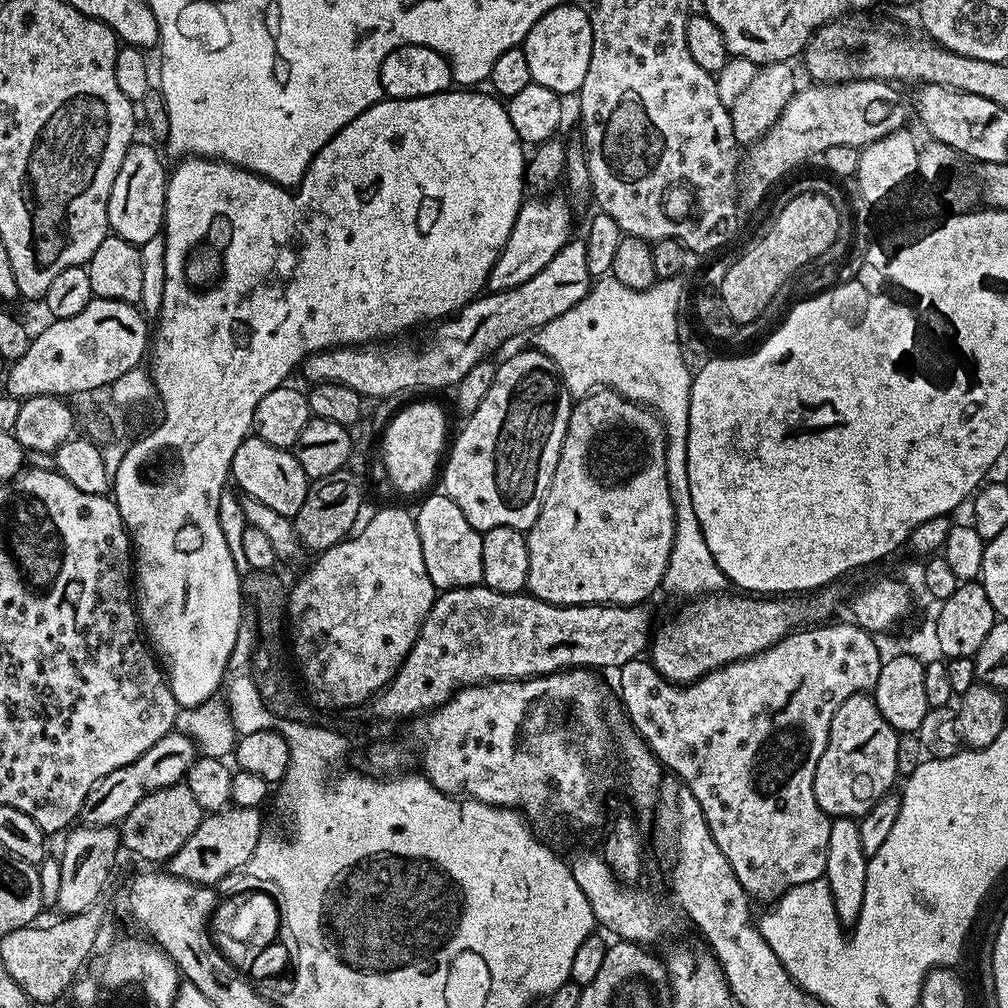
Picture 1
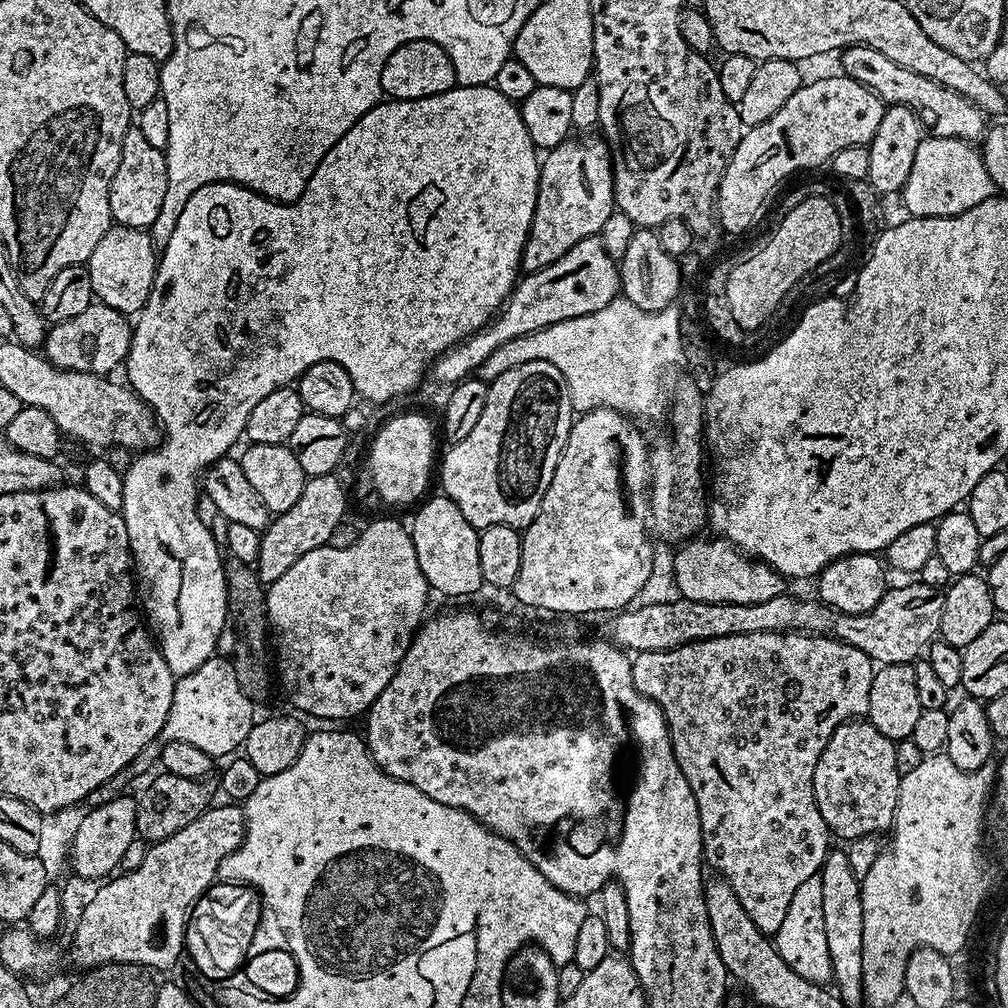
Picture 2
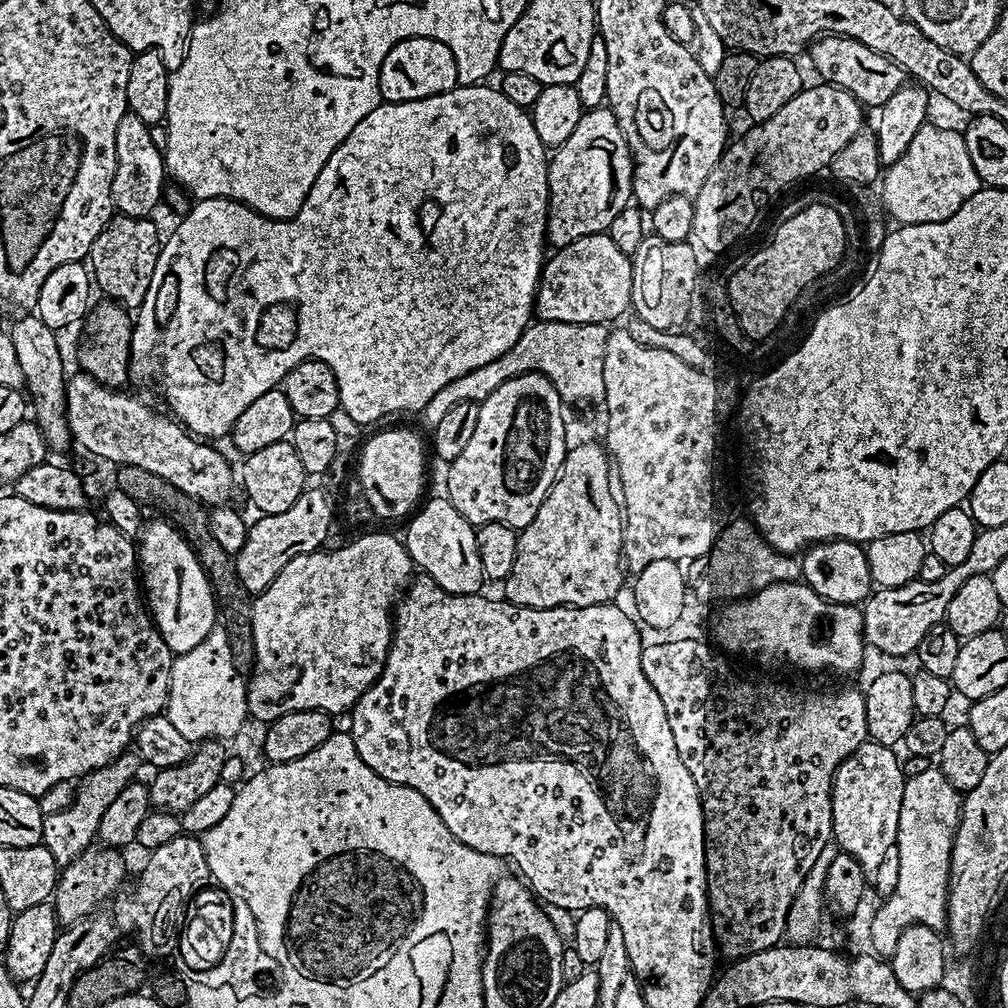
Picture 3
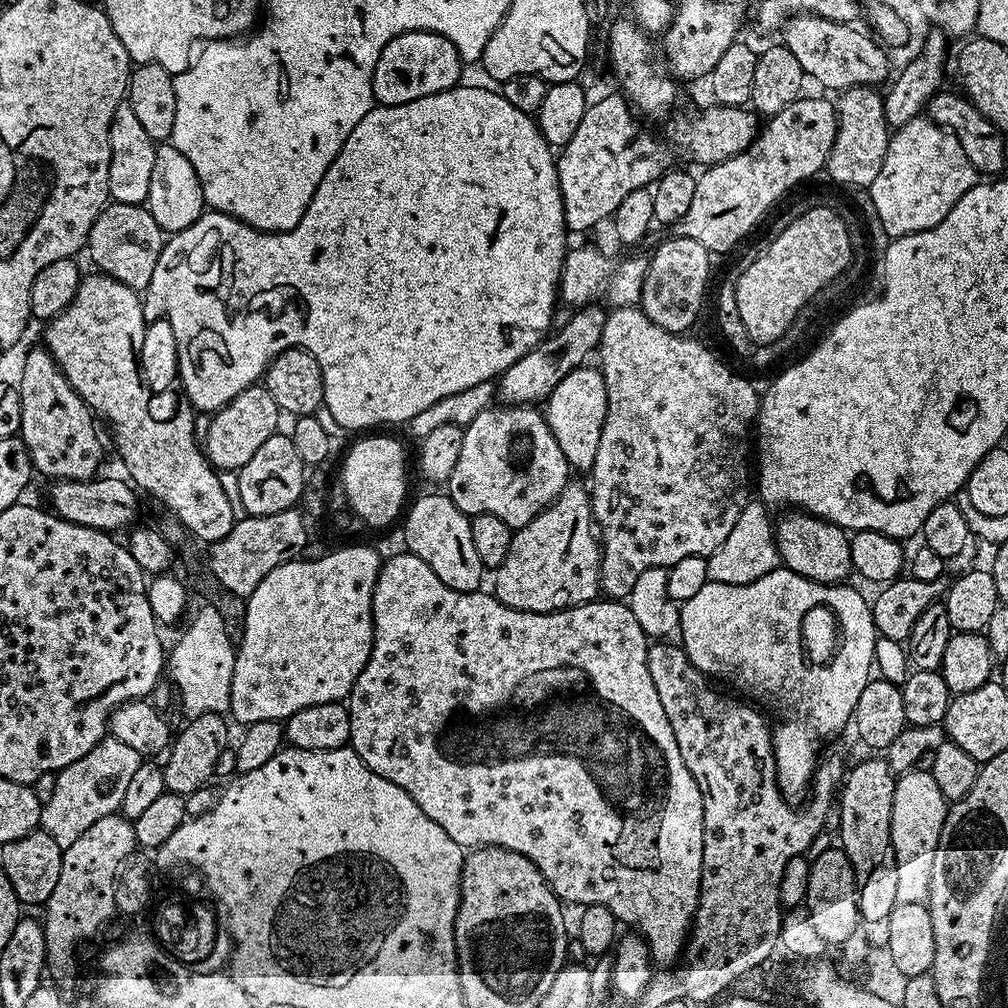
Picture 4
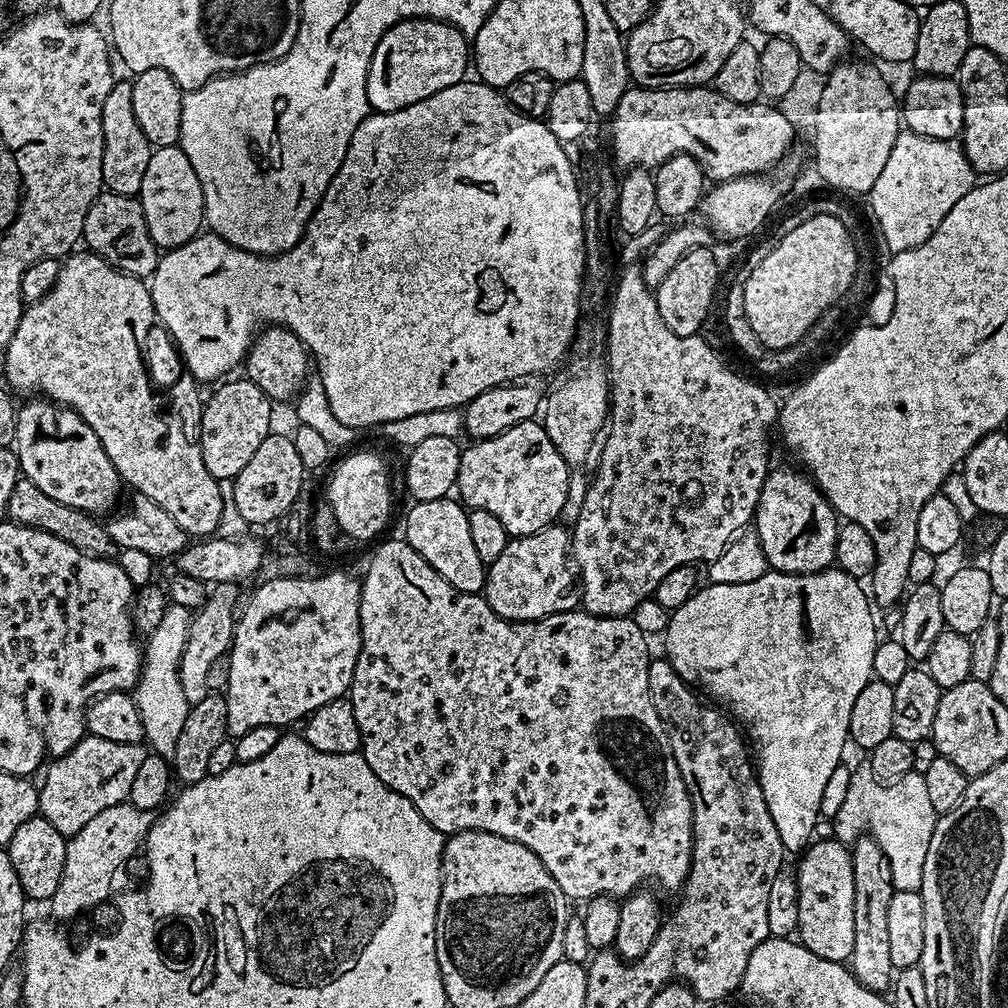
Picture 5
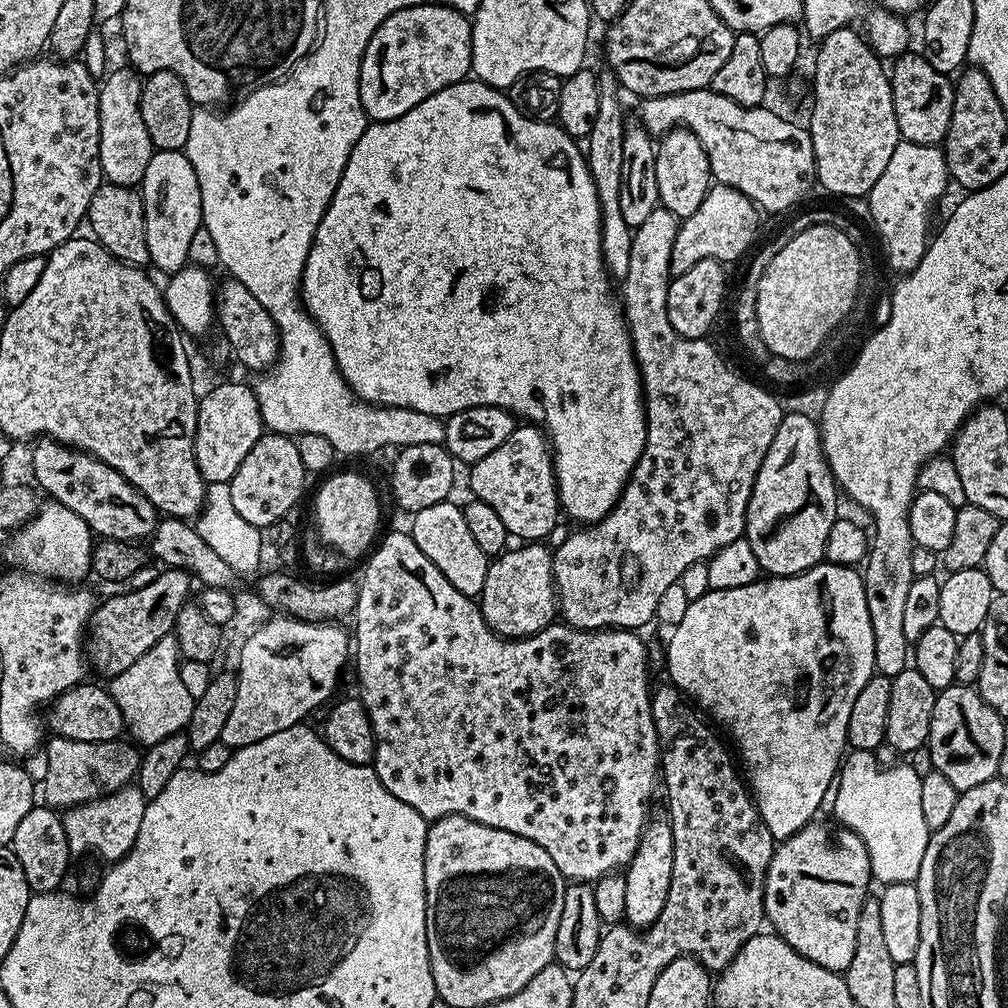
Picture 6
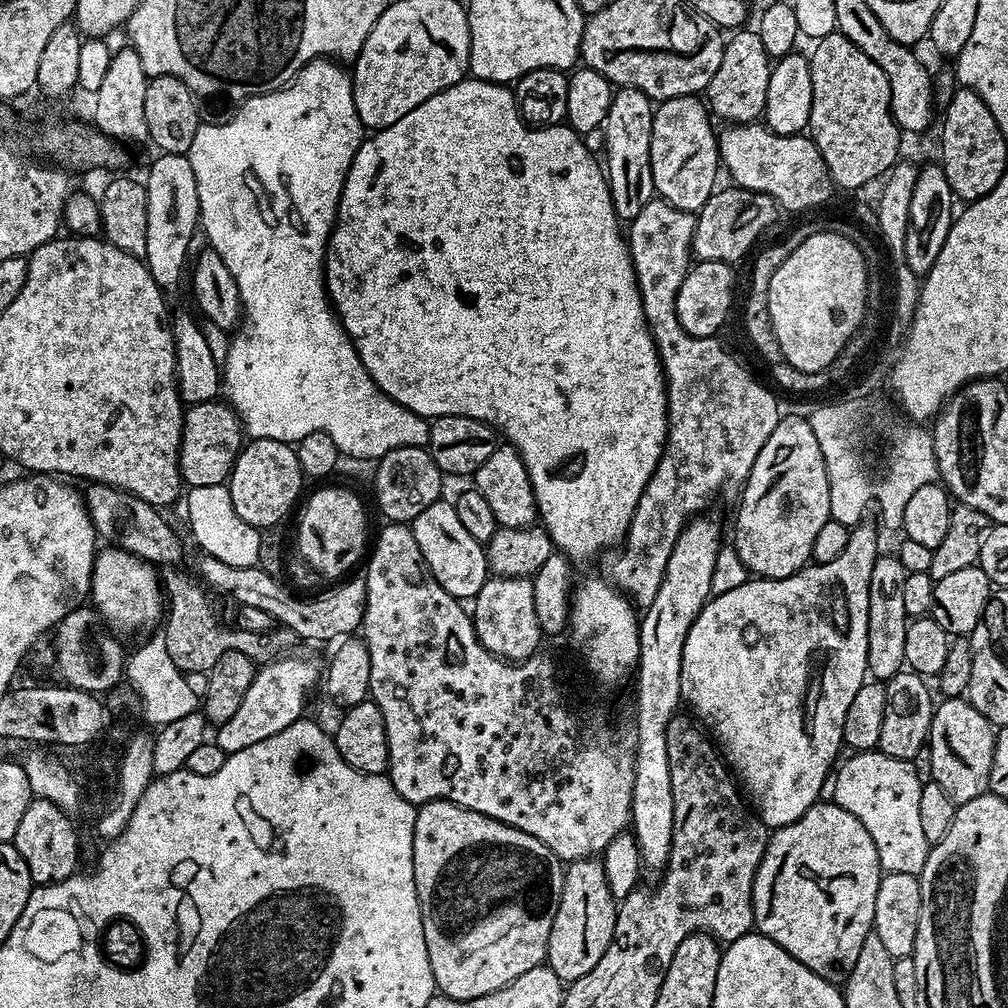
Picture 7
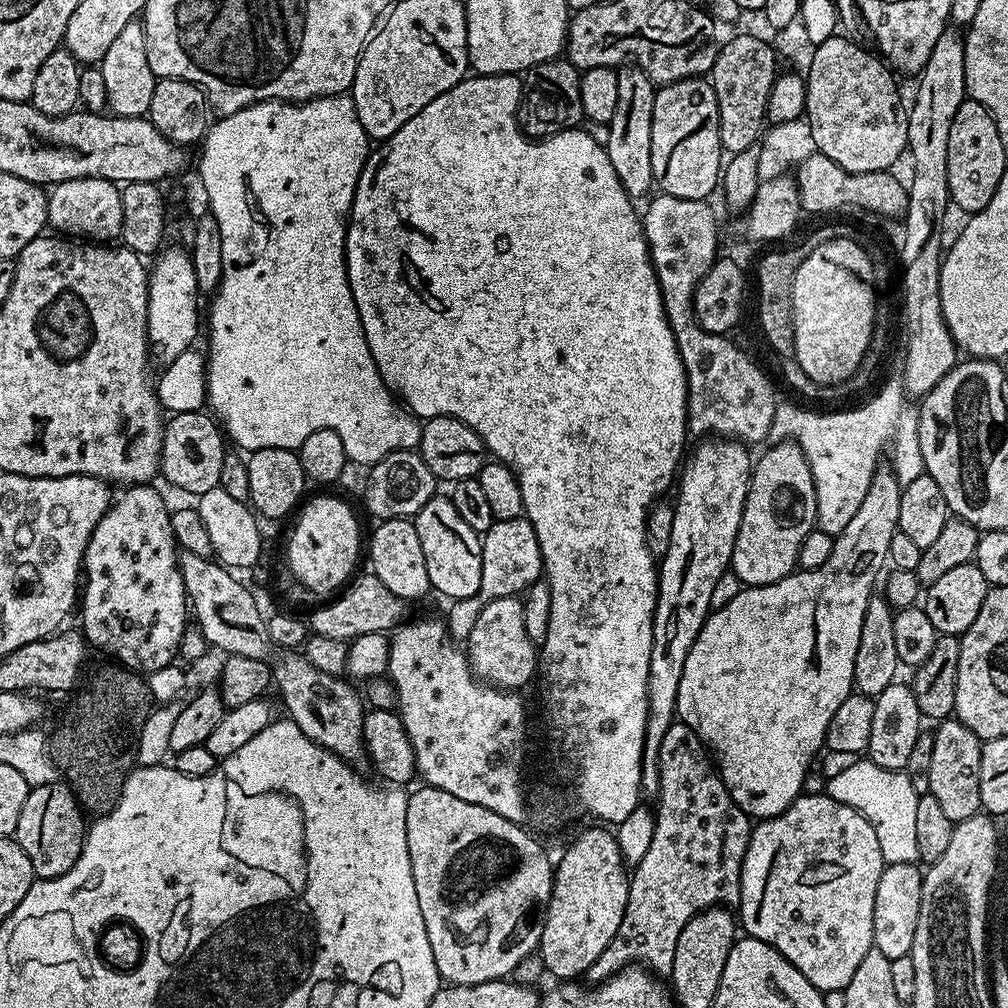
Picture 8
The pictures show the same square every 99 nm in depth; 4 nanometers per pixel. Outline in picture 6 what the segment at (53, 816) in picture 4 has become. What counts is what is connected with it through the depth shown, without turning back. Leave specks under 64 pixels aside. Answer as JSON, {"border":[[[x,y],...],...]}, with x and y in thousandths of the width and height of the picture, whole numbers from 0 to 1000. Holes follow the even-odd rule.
{"border":[[[61,730],[50,733],[52,734],[44,742],[46,766],[40,786],[43,795],[53,803],[66,804],[71,800],[105,791],[126,779],[138,765],[140,747],[134,739],[125,738],[126,735],[77,736]]]}

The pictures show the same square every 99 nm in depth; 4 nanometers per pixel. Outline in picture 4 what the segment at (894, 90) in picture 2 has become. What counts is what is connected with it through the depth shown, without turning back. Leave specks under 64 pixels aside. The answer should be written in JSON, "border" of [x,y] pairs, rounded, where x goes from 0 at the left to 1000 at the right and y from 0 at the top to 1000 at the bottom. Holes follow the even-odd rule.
{"border":[[[791,14],[776,29],[777,43],[792,58],[799,76],[811,79],[817,87],[863,87],[873,85],[881,75],[881,56],[864,35],[852,32],[852,27],[823,22],[814,16]]]}

